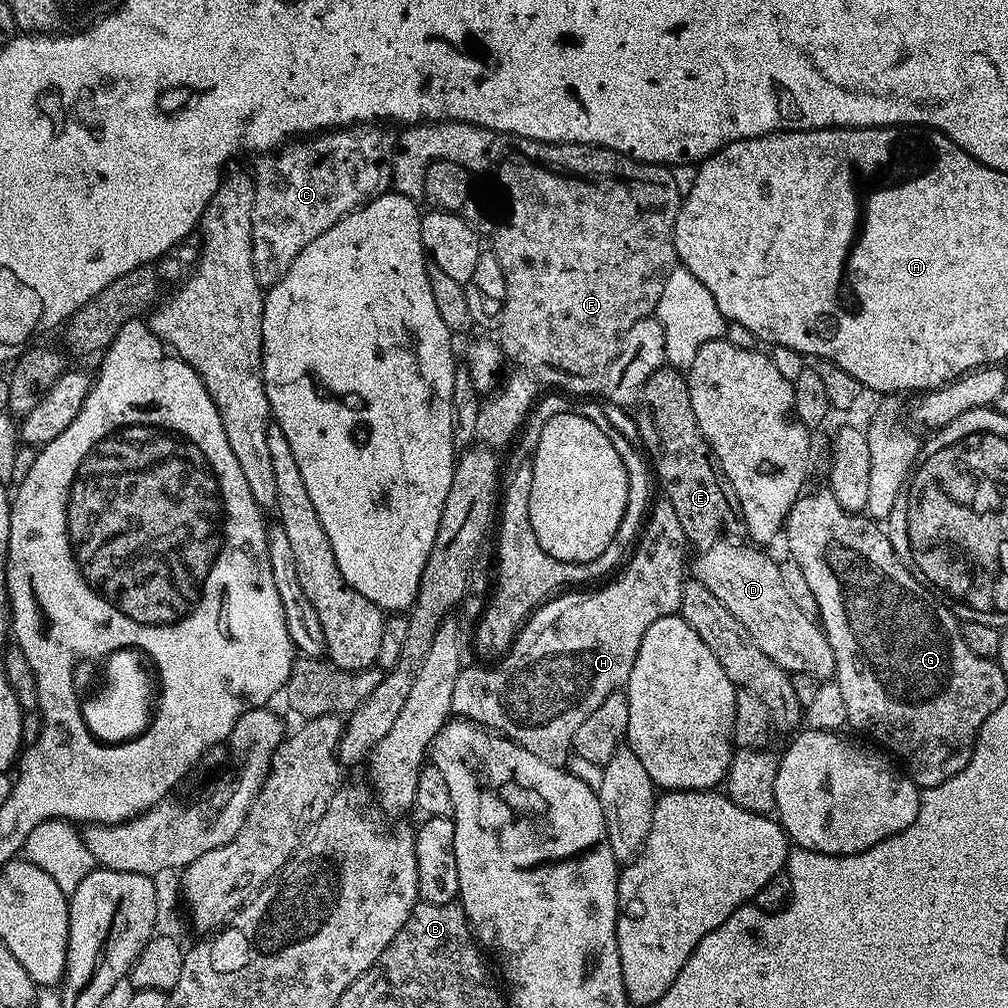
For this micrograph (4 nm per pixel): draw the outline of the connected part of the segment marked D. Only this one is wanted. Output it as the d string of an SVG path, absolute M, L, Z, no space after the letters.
M747 543L715 544L708 546L713 548L705 547L705 552L693 564L691 561L690 572L694 579L707 586L718 602L746 626L746 634L758 642L758 650L762 650L766 658L790 674L810 674L821 682L831 681L836 674L834 650L830 650L823 627L813 617L802 614L791 600L782 583L779 563L764 553L767 551Z

